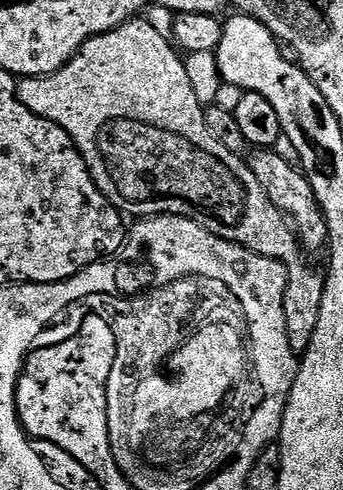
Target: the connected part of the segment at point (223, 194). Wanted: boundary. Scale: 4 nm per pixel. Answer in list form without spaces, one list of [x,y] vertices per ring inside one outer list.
[[[141,16],[131,18],[119,28],[87,40],[77,55],[53,74],[21,78],[17,84],[17,100],[69,133],[95,184],[122,215],[174,214],[195,220],[195,224],[223,240],[231,240],[259,256],[284,262],[289,267],[285,293],[287,344],[300,356],[311,344],[311,336],[315,336],[315,324],[319,324],[325,274],[308,266],[297,255],[299,243],[288,217],[271,204],[267,192],[263,192],[263,184],[255,180],[255,172],[251,172],[248,161],[242,155],[227,152],[227,148],[207,132],[206,107],[195,96],[195,88],[191,88],[182,55],[166,35],[165,39],[143,19]]]

